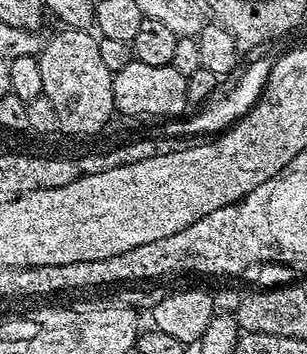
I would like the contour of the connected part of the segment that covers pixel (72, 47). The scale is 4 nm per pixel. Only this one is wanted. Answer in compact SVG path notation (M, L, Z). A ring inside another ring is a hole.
M61 29L53 40L42 46L39 69L43 69L43 95L55 105L64 130L73 135L93 135L115 115L113 105L114 72L107 69L99 53L99 39L85 29Z

